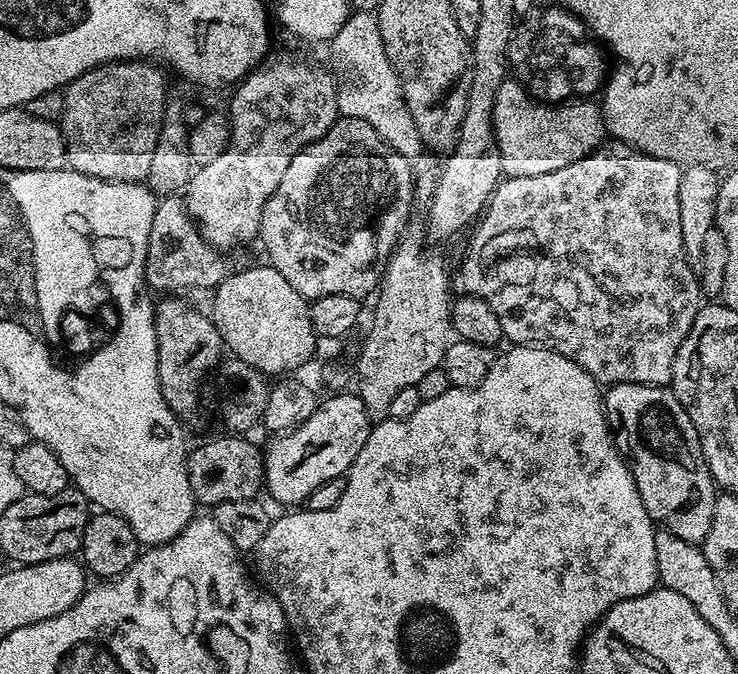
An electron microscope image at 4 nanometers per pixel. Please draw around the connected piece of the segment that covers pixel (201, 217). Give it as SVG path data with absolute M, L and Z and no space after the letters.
M276 60L250 72L235 85L232 101L228 104L228 145L218 158L201 163L191 173L182 199L189 216L196 222L202 238L209 246L228 254L231 248L255 241L260 235L262 210L266 202L278 190L290 162L306 146L310 146L338 119L336 97L338 84L324 68L303 64L300 60Z

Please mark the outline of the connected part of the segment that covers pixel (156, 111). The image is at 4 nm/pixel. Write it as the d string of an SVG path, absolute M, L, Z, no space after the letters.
M143 60L101 64L63 89L64 109L58 123L68 151L67 167L114 182L147 181L166 101L164 76L156 68L155 63Z

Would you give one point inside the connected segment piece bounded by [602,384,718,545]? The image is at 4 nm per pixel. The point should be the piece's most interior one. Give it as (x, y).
(667, 464)

